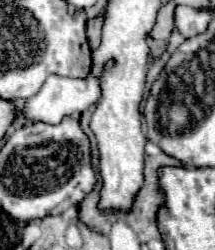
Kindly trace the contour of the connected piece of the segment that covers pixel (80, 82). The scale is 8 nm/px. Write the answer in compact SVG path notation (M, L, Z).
M51 75L47 77L47 81L43 83L43 87L39 89L39 93L31 99L25 101L25 111L23 117L29 123L59 123L63 117L77 117L81 115L87 107L95 105L101 97L101 89L99 89L99 79L95 77L87 77L87 79L73 79L73 77L59 77L59 75Z

